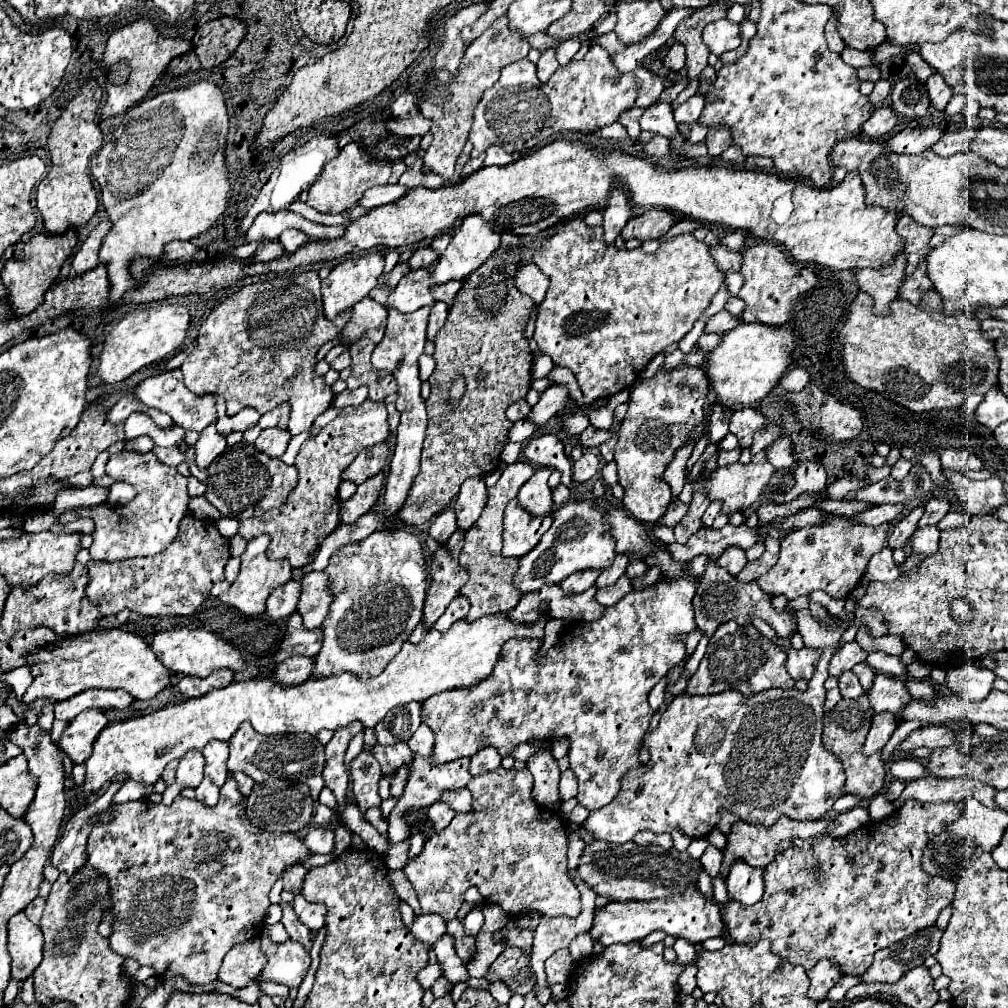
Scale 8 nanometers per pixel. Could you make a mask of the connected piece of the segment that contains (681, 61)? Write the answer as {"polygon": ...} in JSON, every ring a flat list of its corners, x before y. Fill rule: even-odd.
{"polygon":[[675,43,671,49,669,49,669,53,667,53,667,57,663,59,663,65,669,69,669,71,681,71,683,67,685,67,685,47,681,45,681,43]]}

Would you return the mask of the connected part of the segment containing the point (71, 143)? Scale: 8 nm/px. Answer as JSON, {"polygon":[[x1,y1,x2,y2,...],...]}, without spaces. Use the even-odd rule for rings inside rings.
{"polygon":[[95,80,89,81,65,107,47,137,53,165,45,181,37,187,37,209,43,215,47,231,53,235,85,225,97,211,97,193,91,183,89,161,103,145,101,129,94,121,102,95,98,83]]}

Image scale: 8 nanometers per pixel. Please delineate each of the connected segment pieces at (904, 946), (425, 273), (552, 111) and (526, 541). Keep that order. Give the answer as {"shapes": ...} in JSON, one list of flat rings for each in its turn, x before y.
{"shapes":[[[929,927,909,935,895,945,881,949,875,955,873,965,861,975,863,983,895,983,905,975,905,971,921,965,929,955,939,951,941,931,937,927]],[[421,269,421,271,407,273,399,281,399,285,389,295,385,307,411,313,411,311,417,311,419,307,425,307,425,305,431,307,433,303,435,303,435,299,431,295,431,271]],[[591,45,583,61,571,61,567,67,557,69,547,83,537,79,535,63,519,59,501,71,497,83,483,93,475,109,475,123,469,133,469,141,473,143,471,157,479,157,491,145,501,145,509,153,521,153,545,145,551,135,563,131,593,133,615,123,629,107,649,107,657,103,669,85,671,81,667,77,659,77,645,67,619,73,607,51,599,45]],[[517,499,507,503,505,509,505,531,503,531,503,557,527,555,551,527,551,515,535,517,525,511]]]}

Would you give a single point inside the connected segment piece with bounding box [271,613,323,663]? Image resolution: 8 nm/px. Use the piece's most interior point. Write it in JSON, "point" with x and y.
{"point":[298,641]}

